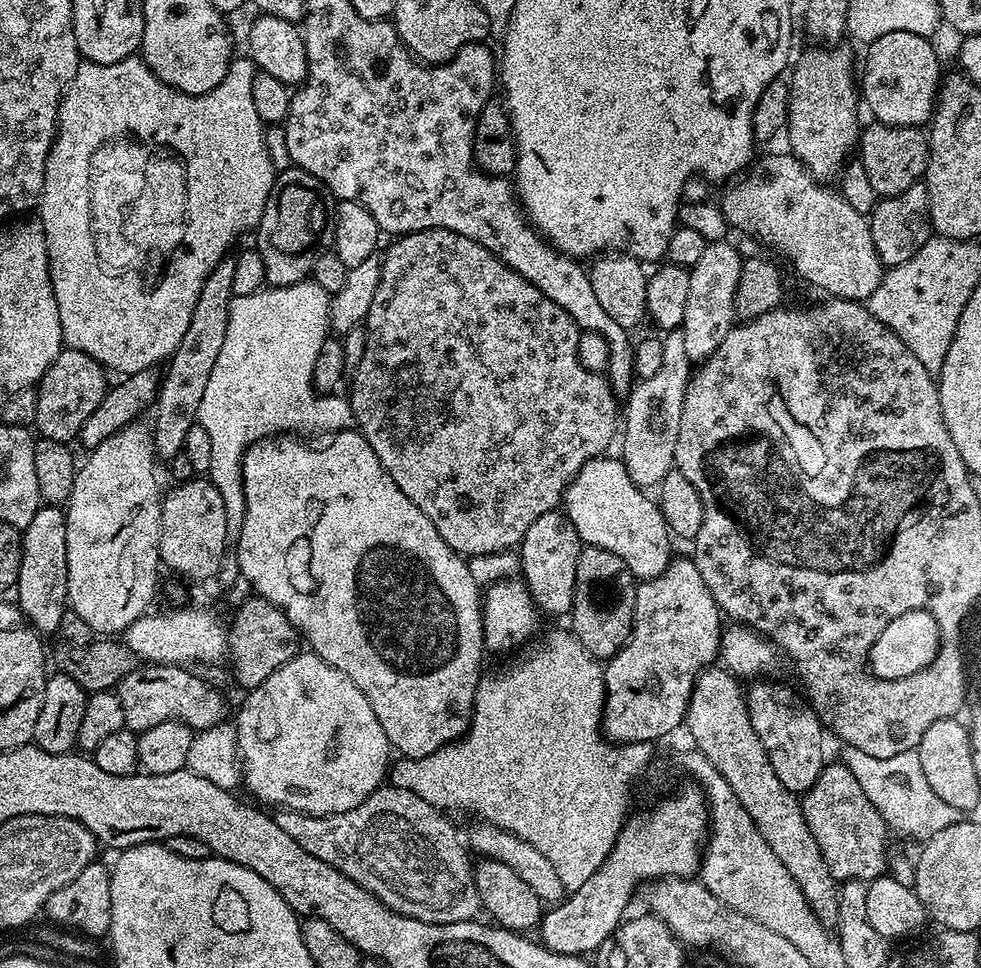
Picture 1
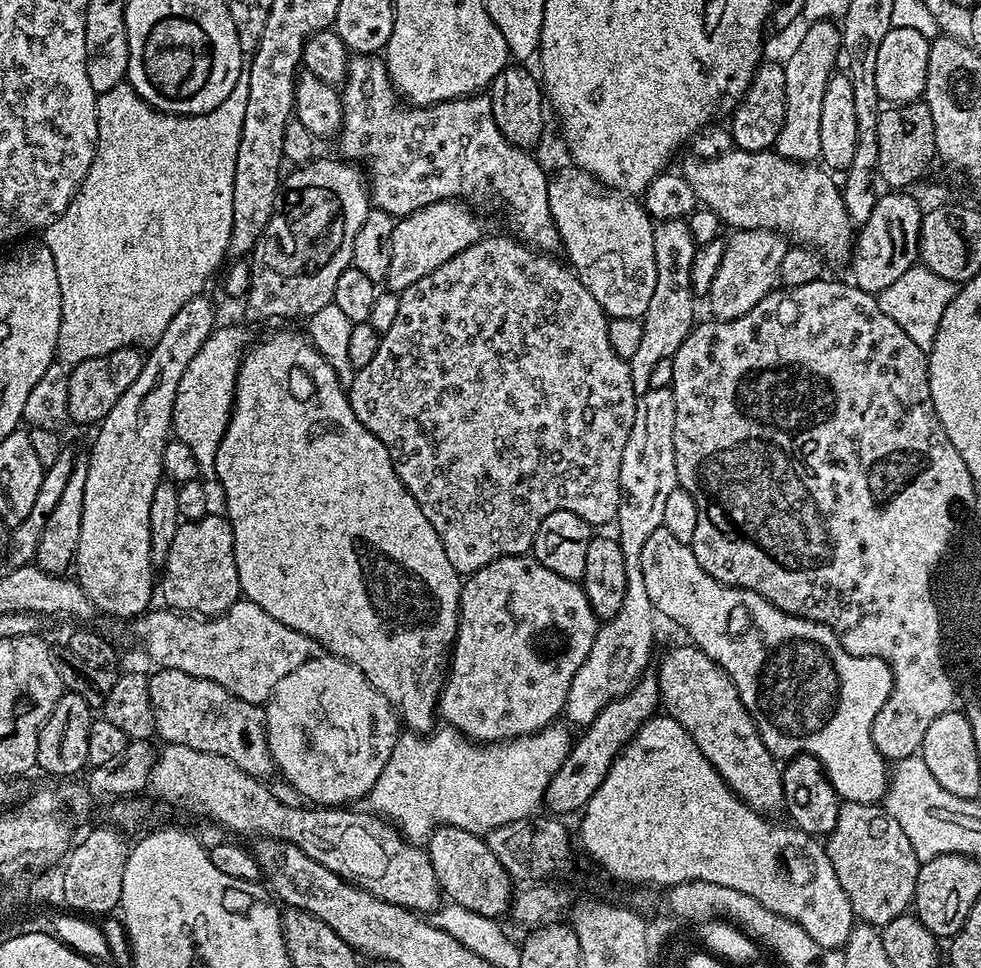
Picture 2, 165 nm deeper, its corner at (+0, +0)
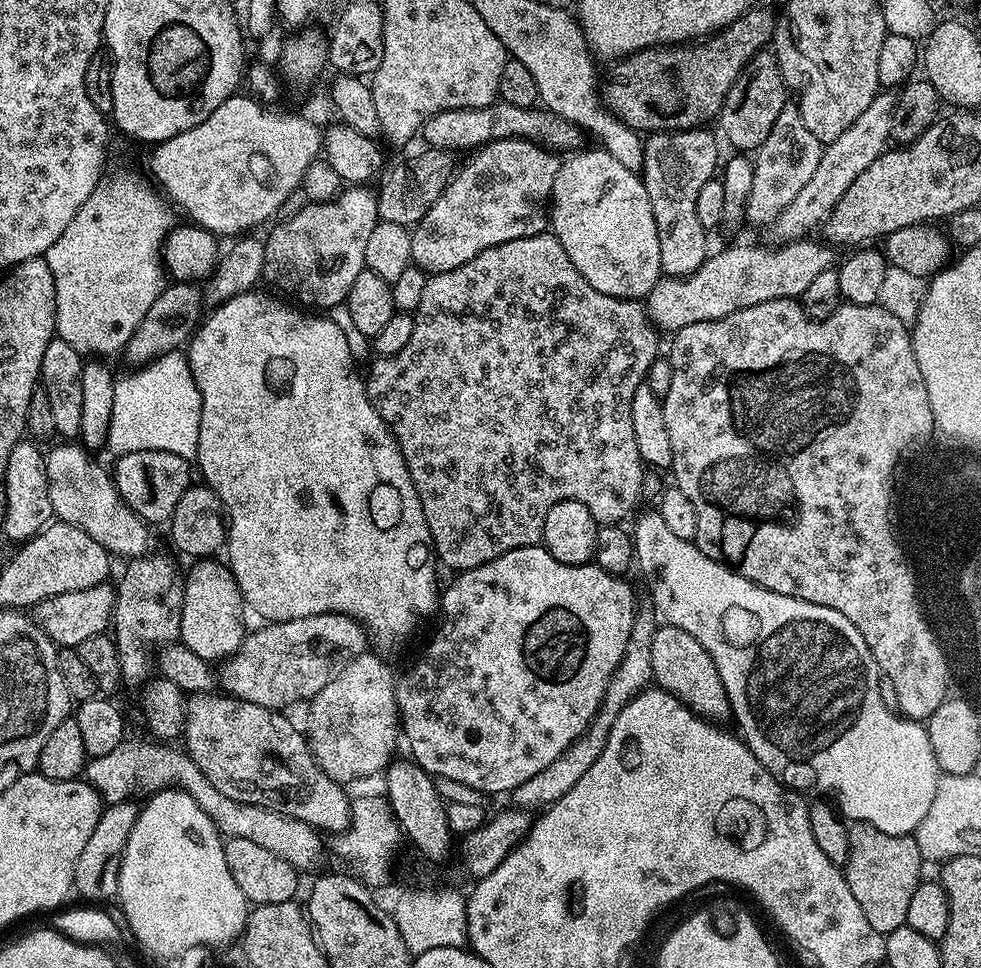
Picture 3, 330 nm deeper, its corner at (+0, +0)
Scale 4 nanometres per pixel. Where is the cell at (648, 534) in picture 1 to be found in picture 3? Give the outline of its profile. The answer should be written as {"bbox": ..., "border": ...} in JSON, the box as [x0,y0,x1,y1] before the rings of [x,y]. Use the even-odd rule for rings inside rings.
{"bbox":[631,510,938,836],"border":[[[659,510],[644,512],[640,517],[635,517],[636,525],[631,525],[632,551],[634,553],[634,564],[644,575],[648,583],[648,592],[656,603],[656,608],[665,617],[667,623],[673,624],[675,628],[686,630],[698,642],[702,642],[702,650],[714,658],[714,666],[718,666],[718,674],[722,678],[722,686],[728,695],[728,706],[731,719],[736,719],[739,735],[742,737],[748,749],[762,762],[762,766],[770,773],[775,780],[780,781],[785,788],[793,789],[801,794],[808,792],[832,792],[831,799],[838,809],[839,815],[848,822],[863,822],[882,830],[882,834],[894,834],[895,836],[907,836],[915,833],[922,818],[926,816],[926,810],[930,808],[933,801],[933,794],[936,792],[938,769],[935,758],[931,752],[930,740],[927,737],[927,730],[923,723],[909,720],[884,705],[880,697],[880,684],[882,688],[882,677],[875,667],[870,663],[868,647],[858,634],[858,630],[838,610],[818,606],[814,602],[799,600],[793,596],[783,596],[774,590],[766,590],[754,582],[750,582],[739,570],[733,570],[727,564],[719,560],[706,558],[697,544],[691,540],[683,540],[676,537],[662,522],[662,514]]]}

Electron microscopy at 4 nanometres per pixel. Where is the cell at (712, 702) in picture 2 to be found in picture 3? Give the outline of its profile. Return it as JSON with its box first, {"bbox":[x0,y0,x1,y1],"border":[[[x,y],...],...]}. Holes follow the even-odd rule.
{"bbox":[650,623,729,722],"border":[[[670,623],[657,627],[650,642],[650,670],[655,687],[662,689],[663,692],[669,692],[671,696],[682,701],[694,715],[709,722],[724,722],[720,720],[729,719],[728,695],[722,686],[718,666],[714,666],[714,658],[710,658],[710,654],[706,654],[706,650],[702,650],[702,642],[698,642],[698,638],[686,634],[686,630],[675,628]]]}

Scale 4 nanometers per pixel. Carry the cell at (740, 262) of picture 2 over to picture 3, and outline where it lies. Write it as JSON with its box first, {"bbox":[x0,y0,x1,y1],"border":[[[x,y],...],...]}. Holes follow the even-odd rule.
{"bbox":[770,92,896,242],"border":[[[890,92],[877,93],[870,106],[862,112],[854,126],[844,130],[837,139],[829,141],[822,150],[818,170],[814,170],[814,178],[802,186],[798,198],[778,214],[778,218],[770,225],[770,232],[777,236],[777,241],[787,242],[807,237],[811,228],[819,229],[825,218],[834,210],[834,206],[850,190],[850,182],[887,151],[891,141],[893,128],[893,110],[896,108],[895,95]]]}

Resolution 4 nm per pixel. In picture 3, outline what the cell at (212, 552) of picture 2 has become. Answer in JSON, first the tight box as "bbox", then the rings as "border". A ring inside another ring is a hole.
{"bbox":[179,558,246,662],"border":[[[216,558],[197,559],[183,577],[184,597],[182,598],[182,614],[180,615],[179,643],[186,645],[198,658],[209,662],[223,662],[233,656],[244,642],[244,612],[246,605],[244,595],[236,579],[232,577],[232,569],[227,563],[220,564]]]}

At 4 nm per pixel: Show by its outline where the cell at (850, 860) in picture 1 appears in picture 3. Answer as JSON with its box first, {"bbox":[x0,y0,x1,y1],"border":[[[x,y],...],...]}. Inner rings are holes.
{"bbox":[843,822,922,934],"border":[[[856,822],[848,829],[848,863],[843,874],[848,879],[850,894],[858,898],[866,922],[881,934],[887,934],[906,925],[906,906],[914,890],[922,882],[922,857],[911,835],[882,834],[874,826]]]}

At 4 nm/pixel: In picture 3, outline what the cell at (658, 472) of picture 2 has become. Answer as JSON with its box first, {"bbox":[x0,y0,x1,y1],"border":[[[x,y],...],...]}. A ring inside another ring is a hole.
{"bbox":[510,618,657,810],"border":[[[637,618],[630,630],[630,638],[626,642],[622,662],[618,662],[618,666],[606,686],[606,694],[602,698],[600,708],[591,724],[588,725],[588,729],[558,759],[550,762],[550,766],[546,766],[546,770],[542,770],[542,774],[534,774],[534,778],[530,778],[530,782],[522,782],[522,786],[518,786],[510,793],[511,807],[543,810],[551,806],[555,800],[563,798],[574,786],[574,782],[578,782],[578,778],[582,778],[582,774],[586,774],[586,770],[590,770],[590,766],[594,766],[594,758],[598,758],[598,754],[602,754],[602,750],[606,746],[608,731],[614,726],[614,718],[618,718],[622,706],[653,683],[650,670],[650,642],[657,627],[657,621]]]}

